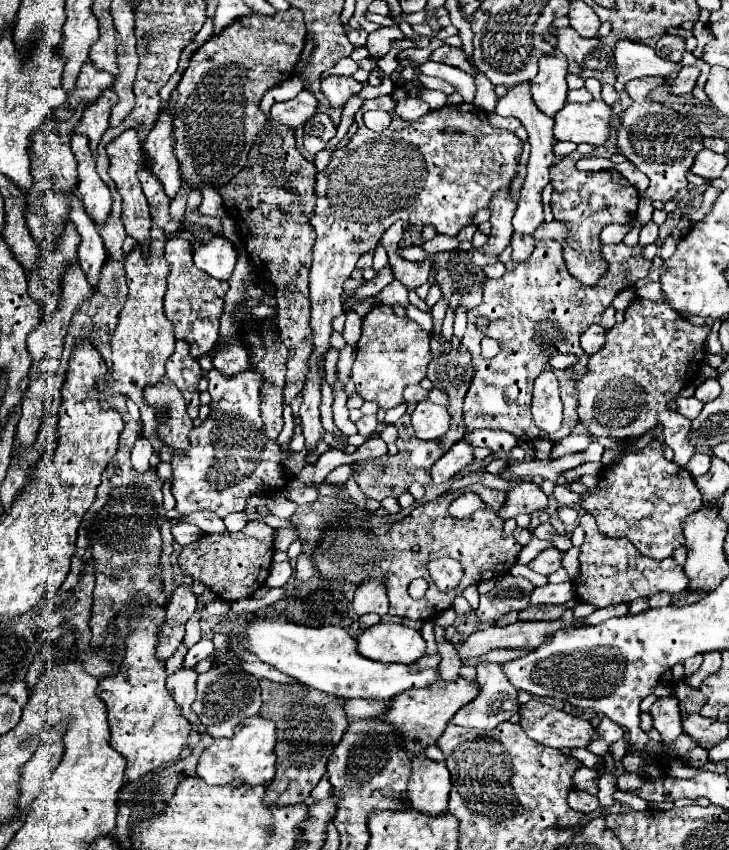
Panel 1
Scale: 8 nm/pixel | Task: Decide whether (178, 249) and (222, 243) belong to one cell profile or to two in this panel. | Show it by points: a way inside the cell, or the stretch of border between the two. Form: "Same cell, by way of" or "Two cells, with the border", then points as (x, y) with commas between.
Two cells, with the border (192, 246), (194, 263), (199, 270), (206, 272), (207, 274), (209, 274), (209, 276), (212, 276), (217, 280), (228, 281)

